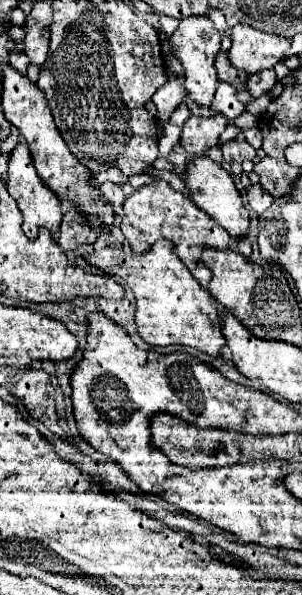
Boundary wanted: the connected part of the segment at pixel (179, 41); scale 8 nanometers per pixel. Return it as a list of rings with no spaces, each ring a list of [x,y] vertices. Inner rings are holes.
[[[188,16],[180,20],[180,26],[176,32],[170,36],[170,44],[174,50],[174,56],[180,60],[184,74],[186,74],[186,90],[190,98],[200,104],[200,106],[210,106],[214,92],[216,92],[216,68],[214,68],[214,58],[220,50],[220,34],[214,28],[214,22],[210,16]]]

